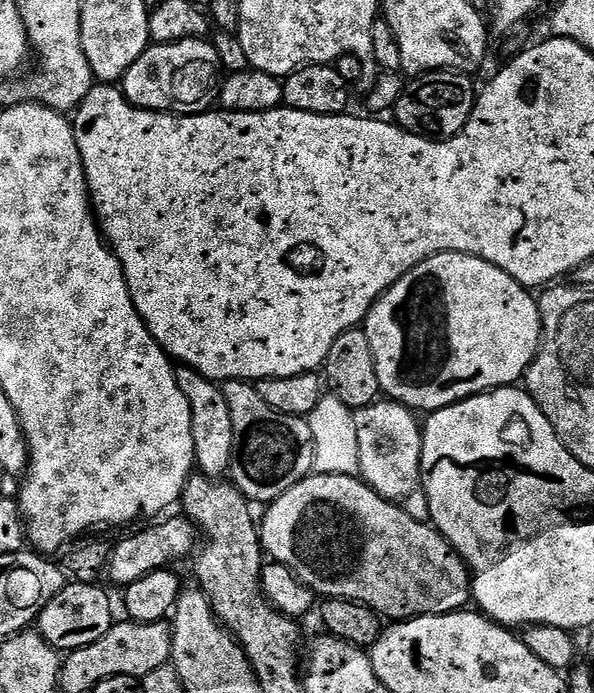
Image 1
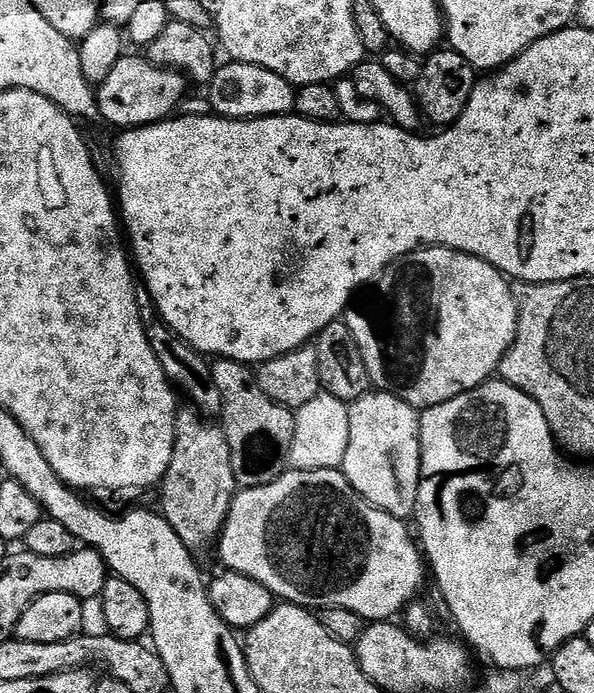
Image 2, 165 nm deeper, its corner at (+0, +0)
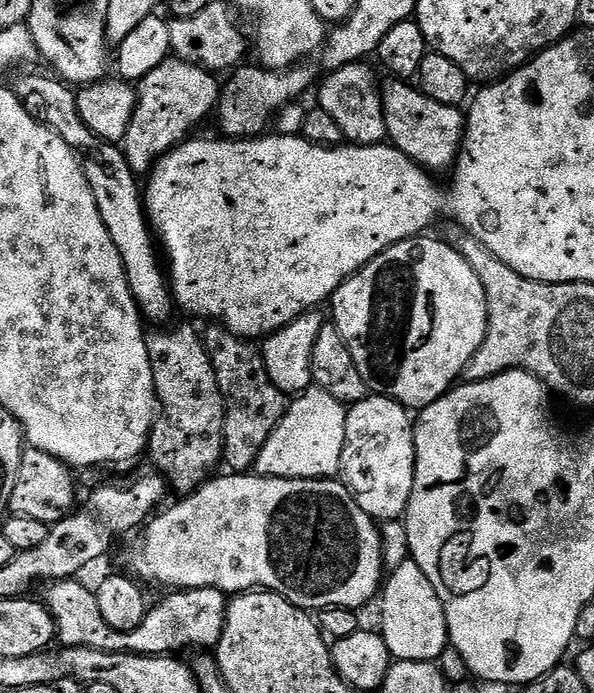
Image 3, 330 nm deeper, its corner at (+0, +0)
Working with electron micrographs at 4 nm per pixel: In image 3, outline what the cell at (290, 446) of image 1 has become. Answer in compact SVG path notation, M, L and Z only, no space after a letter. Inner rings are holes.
M212 322L203 329L202 339L208 349L208 357L214 366L214 378L218 378L218 386L224 399L224 459L231 471L244 474L255 465L262 446L274 434L278 422L286 411L286 397L283 392L270 382L270 374L266 374L264 353L253 341L236 336L228 328Z

